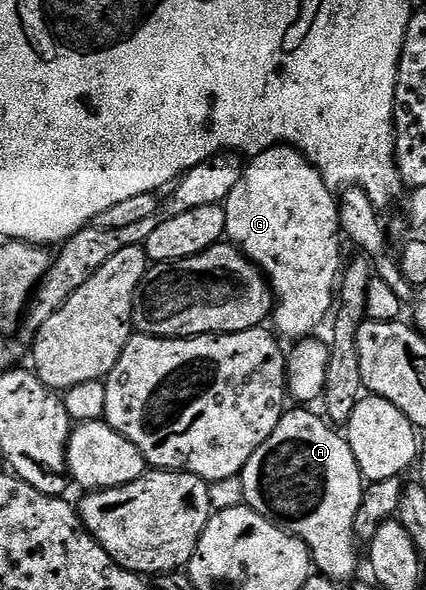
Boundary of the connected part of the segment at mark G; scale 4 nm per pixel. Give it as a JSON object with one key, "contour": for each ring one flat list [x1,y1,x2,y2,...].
{"contour":[[280,144,253,157,243,167,240,182,228,194,226,209,226,236,253,262,274,289,276,307,272,324,279,333,291,336,297,342,309,337,318,328,318,323,327,316,336,304,336,285,344,267,342,242,338,224,339,201,324,182,318,169,312,167,297,148]]}

